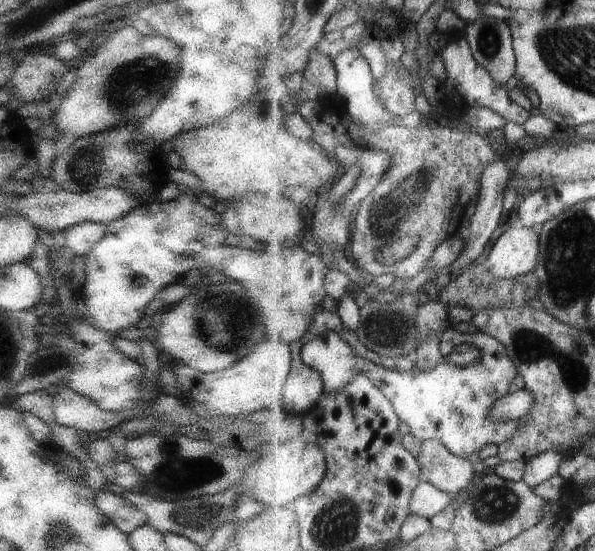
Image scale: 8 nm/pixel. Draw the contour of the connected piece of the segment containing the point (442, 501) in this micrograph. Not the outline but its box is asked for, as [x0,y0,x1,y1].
[412,481,455,520]

